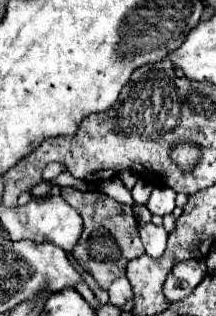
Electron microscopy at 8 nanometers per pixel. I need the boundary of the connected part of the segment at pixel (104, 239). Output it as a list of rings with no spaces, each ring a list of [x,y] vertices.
[[[62,187],[62,197],[72,205],[84,219],[84,231],[72,251],[78,265],[90,273],[100,287],[108,287],[116,277],[124,275],[126,263],[144,255],[144,247],[138,233],[138,219],[132,207],[122,205],[102,191],[76,191],[72,187]]]

